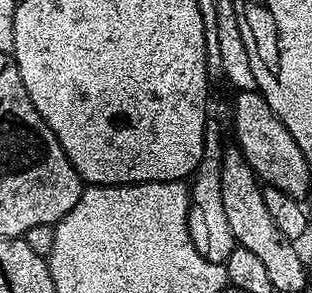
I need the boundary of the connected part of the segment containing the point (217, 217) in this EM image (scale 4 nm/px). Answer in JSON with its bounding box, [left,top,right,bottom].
[187,118,237,265]

